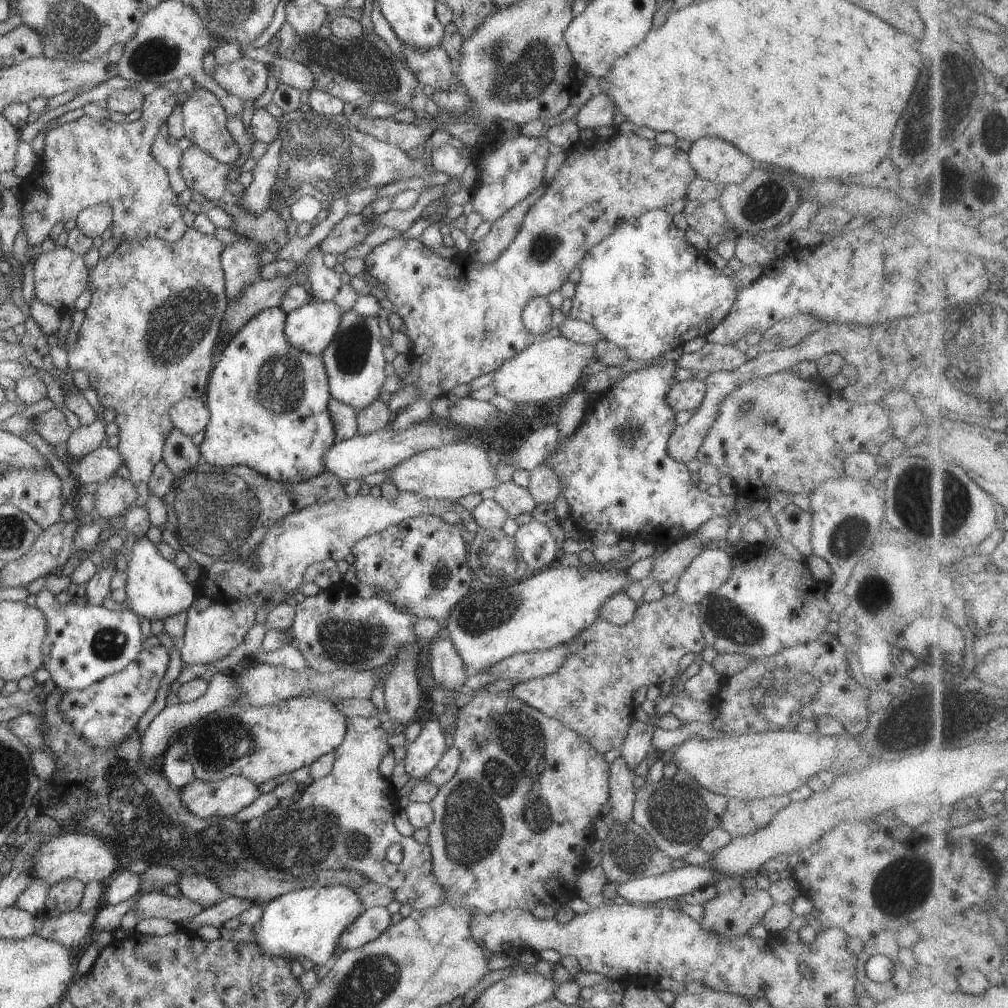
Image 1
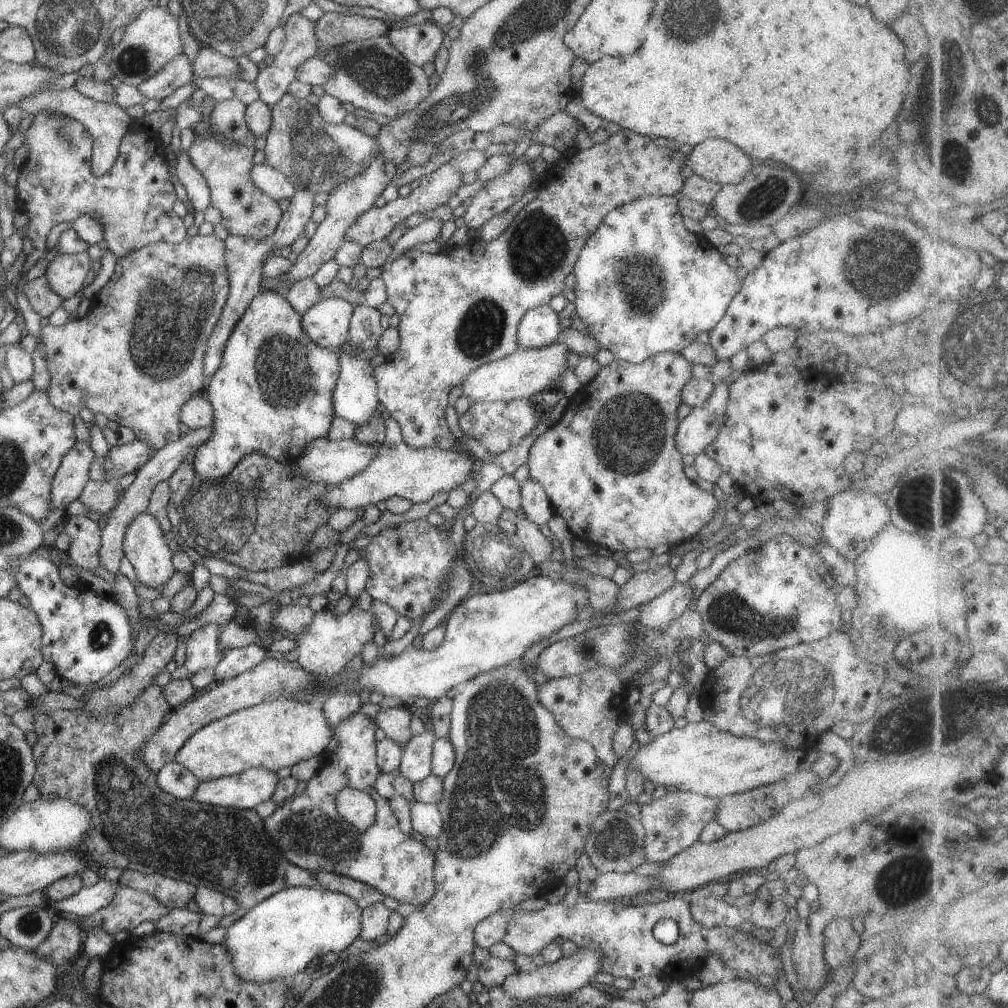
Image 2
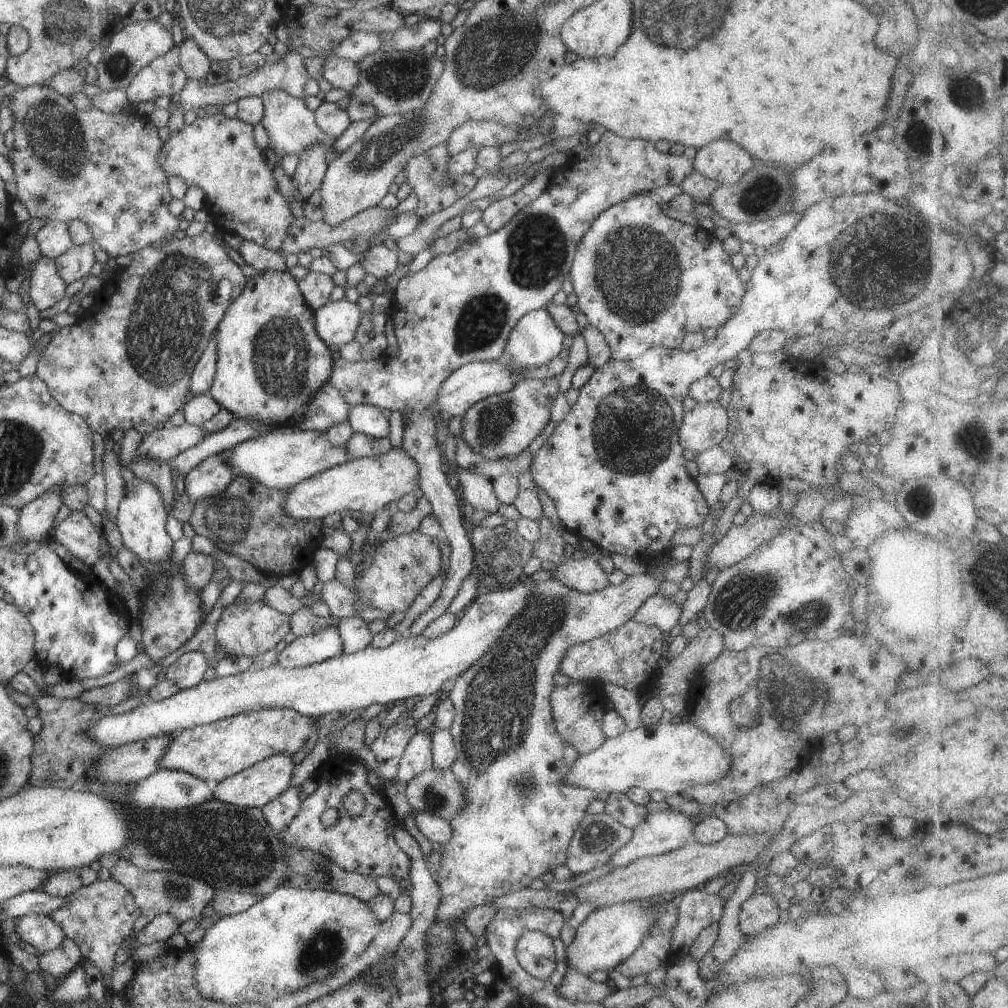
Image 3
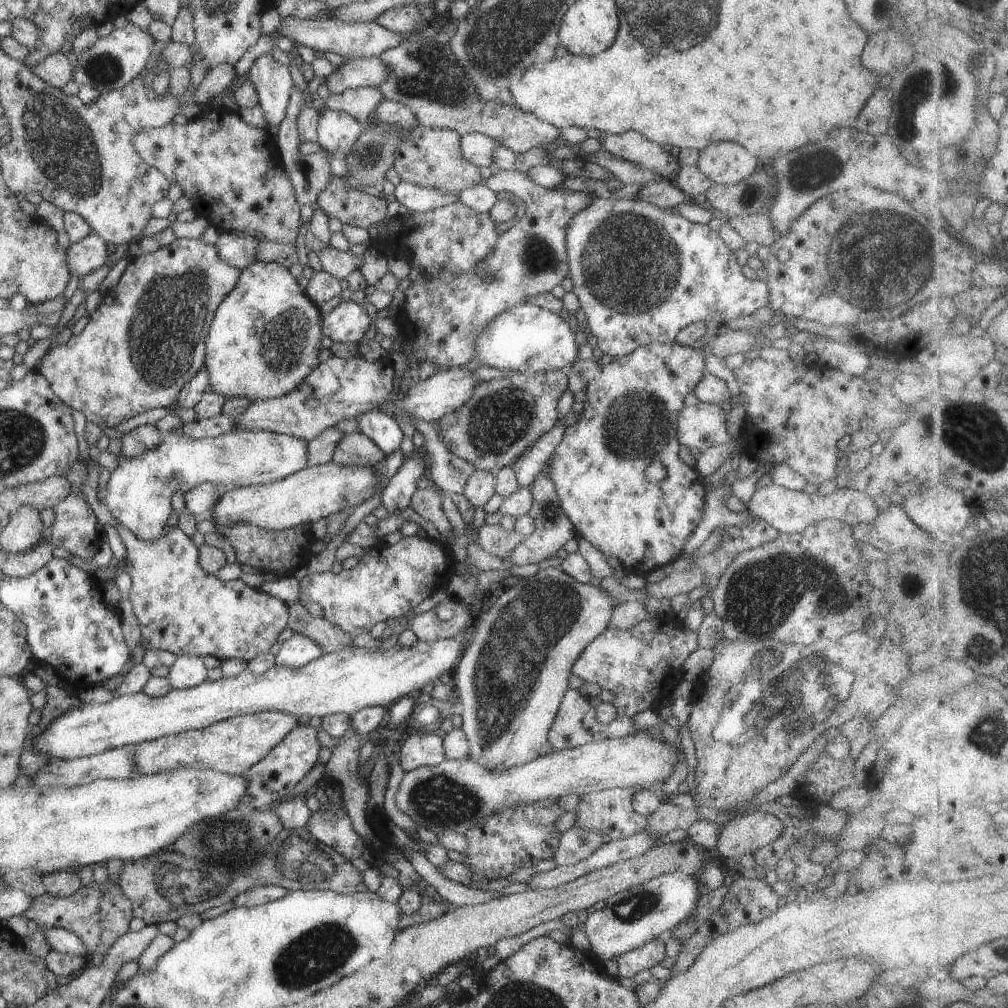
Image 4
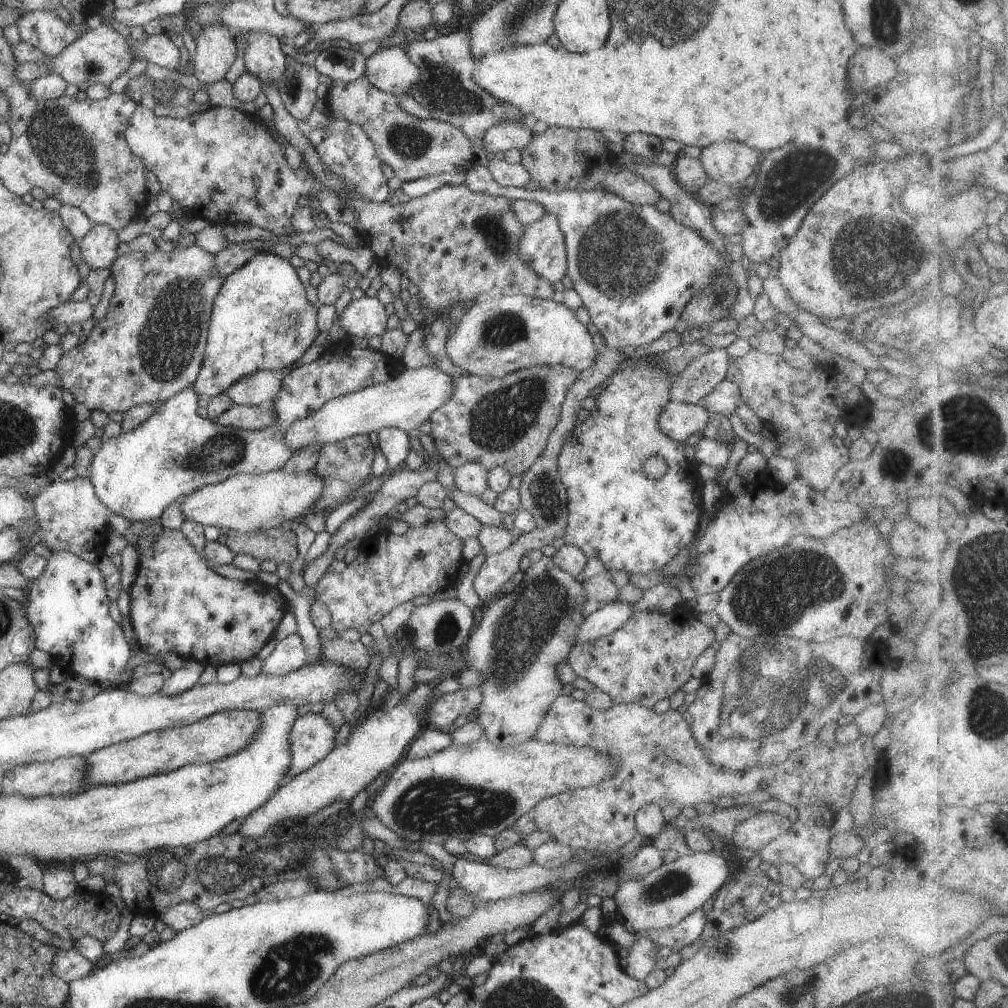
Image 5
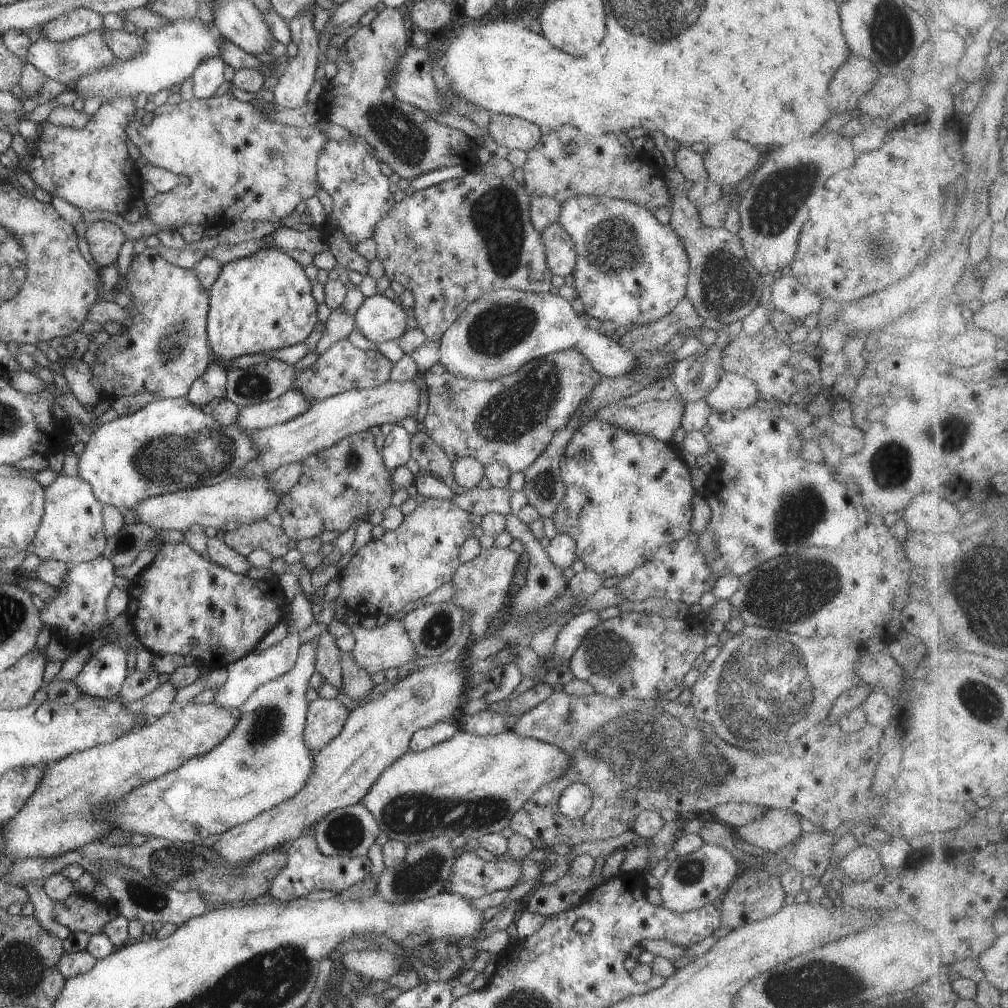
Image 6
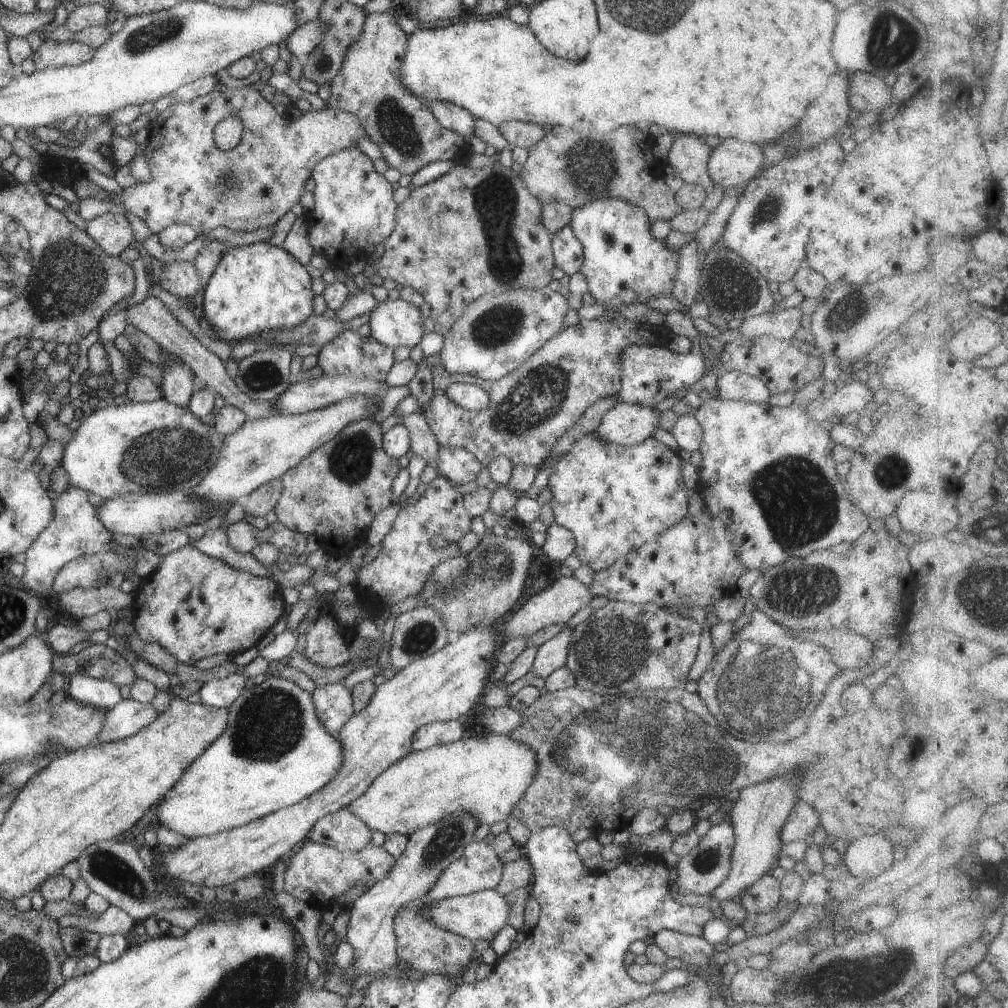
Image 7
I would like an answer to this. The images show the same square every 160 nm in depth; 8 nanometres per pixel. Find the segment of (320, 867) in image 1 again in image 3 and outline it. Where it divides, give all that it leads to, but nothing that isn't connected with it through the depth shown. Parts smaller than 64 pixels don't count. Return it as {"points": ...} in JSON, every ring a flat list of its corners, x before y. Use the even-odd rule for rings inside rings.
{"points":[[350,758,350,760,353,761,353,764,347,762,335,776,331,776,331,778,321,780,321,782,317,783,315,790,301,801,297,814,291,818,283,830,278,832,278,836,281,842,283,842,283,847,286,845,293,849,307,849,322,854,324,857,330,858,337,866,343,868,343,870,365,875,371,877,373,880,377,876,389,876,399,886,400,894,408,895,410,891,410,858,395,844,394,838,392,837,394,828,393,816,389,812,386,794,377,793,371,788,367,783,368,771,365,770,363,765,357,763,355,759,352,760],[347,790,360,792,364,798,364,809,358,817,353,818,349,816,341,804,342,794,347,792],[327,808,333,808,333,810,337,811,337,822,335,822,334,826,323,827,320,818,323,811]]}

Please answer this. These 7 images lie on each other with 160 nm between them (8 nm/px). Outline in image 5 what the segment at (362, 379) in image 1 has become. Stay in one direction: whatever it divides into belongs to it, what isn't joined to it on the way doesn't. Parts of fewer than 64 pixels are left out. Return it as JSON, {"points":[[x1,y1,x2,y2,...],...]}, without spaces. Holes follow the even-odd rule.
{"points":[[383,427,377,432,379,449,383,453,387,466,385,476,403,463,410,449,410,440,407,433,396,427]]}

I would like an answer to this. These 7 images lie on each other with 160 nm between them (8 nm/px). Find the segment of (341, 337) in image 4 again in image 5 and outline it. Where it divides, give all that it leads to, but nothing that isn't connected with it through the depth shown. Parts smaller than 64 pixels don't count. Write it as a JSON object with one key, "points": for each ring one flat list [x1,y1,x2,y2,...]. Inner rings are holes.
{"points":[[364,295,347,304,339,314,339,326,351,336,368,339,386,331,387,319,384,305,376,297]]}

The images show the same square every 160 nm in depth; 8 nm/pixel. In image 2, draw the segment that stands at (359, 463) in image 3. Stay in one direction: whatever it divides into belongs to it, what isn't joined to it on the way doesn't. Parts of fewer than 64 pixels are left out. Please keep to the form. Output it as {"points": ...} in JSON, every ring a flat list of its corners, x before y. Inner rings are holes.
{"points":[[390,416,384,419,386,426,387,438,379,446,377,454,371,459,371,462,355,476,350,479,341,481,339,484,331,486,331,488,324,493,320,501,327,508,352,508,359,513,363,511,367,504,378,504,381,506,382,502,390,496,398,496,412,503,425,502,438,492,448,493,452,488,461,486,467,480,473,469,476,467,477,461,471,456,468,451,462,451,454,446,451,449,440,449,437,447,419,447,414,449,407,446,400,436,399,425]]}

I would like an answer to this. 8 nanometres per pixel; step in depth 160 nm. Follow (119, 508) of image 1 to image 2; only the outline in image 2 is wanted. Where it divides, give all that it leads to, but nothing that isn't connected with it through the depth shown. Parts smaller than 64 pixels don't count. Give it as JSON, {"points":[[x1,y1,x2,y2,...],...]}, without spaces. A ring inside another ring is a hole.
{"points":[[89,479,81,489,78,500,87,510,93,510,100,515,114,507,119,496,119,485,116,479,94,481]]}

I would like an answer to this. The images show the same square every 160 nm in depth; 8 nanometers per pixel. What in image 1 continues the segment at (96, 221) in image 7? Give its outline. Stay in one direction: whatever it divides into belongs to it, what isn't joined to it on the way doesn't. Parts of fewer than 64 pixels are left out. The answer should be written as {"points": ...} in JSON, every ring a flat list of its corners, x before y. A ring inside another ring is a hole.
{"points":[[65,246,43,253,36,252,33,261,35,264,33,268,35,299,53,306,60,313,66,311,88,284,88,269,83,264,82,256]]}

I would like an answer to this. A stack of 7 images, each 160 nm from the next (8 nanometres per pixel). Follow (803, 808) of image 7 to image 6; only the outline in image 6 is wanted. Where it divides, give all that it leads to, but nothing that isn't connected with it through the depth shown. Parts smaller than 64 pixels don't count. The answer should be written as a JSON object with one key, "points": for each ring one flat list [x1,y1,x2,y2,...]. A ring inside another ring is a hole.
{"points":[[767,809,762,817,735,831,742,841,761,848,772,857,779,848,786,847,803,834,799,818,801,816,784,809]]}

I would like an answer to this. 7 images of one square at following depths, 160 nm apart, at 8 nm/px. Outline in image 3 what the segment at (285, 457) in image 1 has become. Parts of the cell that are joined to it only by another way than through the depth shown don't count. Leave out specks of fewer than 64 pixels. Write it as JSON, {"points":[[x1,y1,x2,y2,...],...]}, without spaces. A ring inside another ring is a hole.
{"points":[[263,271,247,279,239,296,225,309,213,337,216,338,216,369,207,393,234,417,264,423,271,429,289,430,285,424,299,423,308,409,308,401,326,384,332,371,332,352,317,336,314,310,305,302,288,271],[209,455,184,474,184,492,197,502,220,494,232,477,230,466,219,455]]}

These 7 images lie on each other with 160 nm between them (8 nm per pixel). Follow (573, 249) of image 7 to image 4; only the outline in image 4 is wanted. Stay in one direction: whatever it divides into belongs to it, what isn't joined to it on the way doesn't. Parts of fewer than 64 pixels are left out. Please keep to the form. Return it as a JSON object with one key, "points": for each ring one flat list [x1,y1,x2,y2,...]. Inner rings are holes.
{"points":[[494,169,485,185,495,193,509,192,522,200,525,203,525,214,521,219,515,219,515,224,511,228,499,233,495,248,477,266,477,270,481,272,479,276,471,272,467,274,463,272,463,274,455,274,453,278,451,274,442,272,429,278,418,277,403,292,404,304,397,308,396,315,393,317,393,322,400,333,399,337,410,342,413,355,427,362,433,362,437,366,437,371,469,363,475,352,475,336,479,334,479,330,484,330,487,322,491,322,491,318,495,318,497,314,501,314,511,306,524,304,527,298,535,294,550,292,553,287,560,284,568,273,567,256,565,256,567,222,571,216,575,216,579,210,583,210,594,200,594,196,588,193,571,192,565,188,558,190,542,188,527,178,527,172,516,169]]}

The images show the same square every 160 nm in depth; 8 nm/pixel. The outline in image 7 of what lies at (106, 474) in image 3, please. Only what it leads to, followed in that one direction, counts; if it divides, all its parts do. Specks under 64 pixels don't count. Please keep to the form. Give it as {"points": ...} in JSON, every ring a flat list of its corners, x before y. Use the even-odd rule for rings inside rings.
{"points":[[189,542,174,552,161,555,157,568,142,578,133,602,133,626,138,638,150,647,156,643,179,663,193,666,197,660,217,654,238,654,258,641,283,616,282,589,271,578,258,578,249,572,234,570,220,559,198,552]]}

